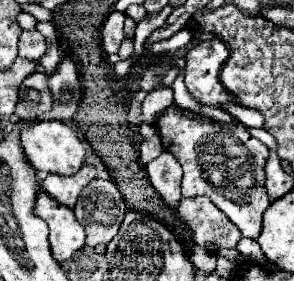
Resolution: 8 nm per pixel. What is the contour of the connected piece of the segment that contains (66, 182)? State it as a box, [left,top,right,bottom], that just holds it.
[42,164,96,208]

